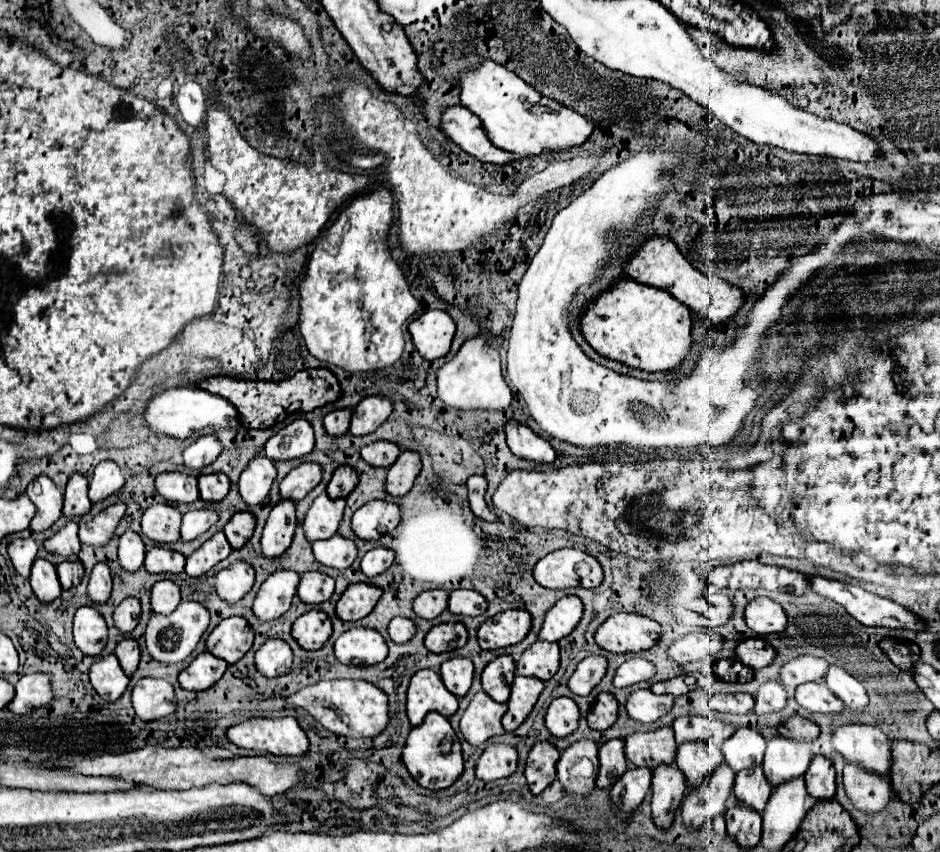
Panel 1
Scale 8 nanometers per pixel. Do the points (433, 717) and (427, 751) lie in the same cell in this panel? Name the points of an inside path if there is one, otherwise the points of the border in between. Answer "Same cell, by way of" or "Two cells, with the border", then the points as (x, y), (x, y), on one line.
Same cell, by way of (426, 734)

